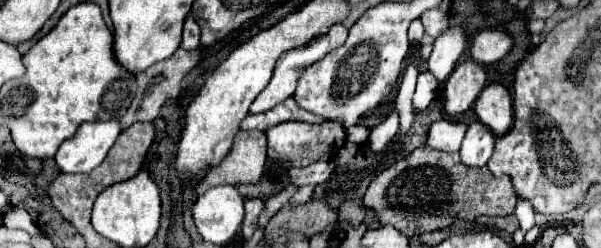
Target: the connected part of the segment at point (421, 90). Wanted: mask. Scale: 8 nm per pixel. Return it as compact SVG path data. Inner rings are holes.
M424 71L418 75L418 85L416 85L416 93L414 93L414 107L416 109L426 109L430 105L430 101L436 97L436 89L438 89L438 79L430 73Z

